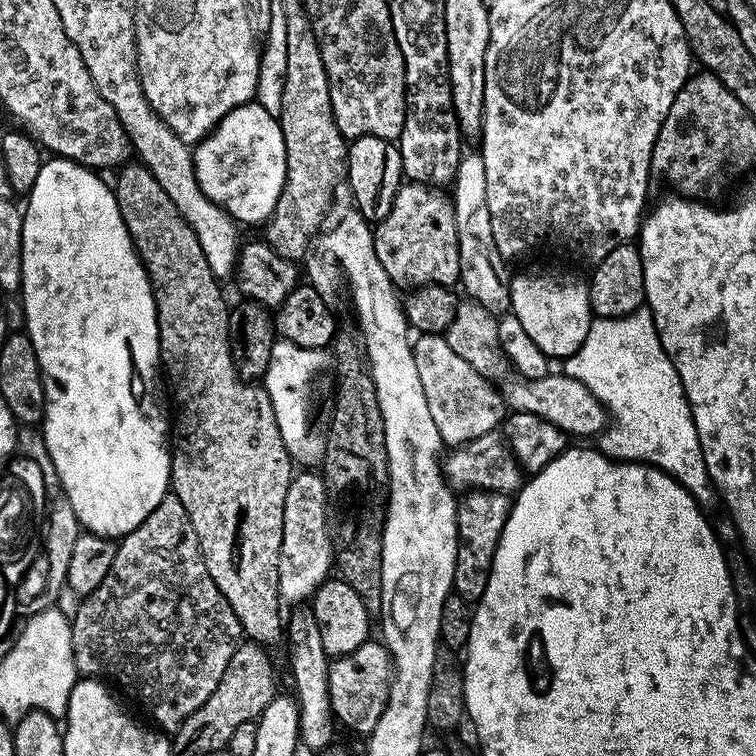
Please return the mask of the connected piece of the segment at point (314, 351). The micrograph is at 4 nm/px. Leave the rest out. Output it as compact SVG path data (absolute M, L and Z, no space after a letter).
M280 338L272 345L272 357L268 369L264 371L262 386L270 394L270 406L274 406L274 418L282 434L282 442L288 455L300 466L312 466L321 459L322 444L308 433L308 403L312 400L312 387L320 376L320 371L330 364L330 356L325 349L298 346L294 342Z

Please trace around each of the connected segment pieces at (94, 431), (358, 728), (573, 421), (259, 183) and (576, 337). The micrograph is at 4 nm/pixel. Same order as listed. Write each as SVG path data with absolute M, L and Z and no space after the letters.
M48 158L45 159L43 166L38 170L38 179L34 182L34 186L26 193L28 205L23 205L24 225L22 226L22 286L18 293L19 299L24 306L26 334L30 338L30 342L34 346L34 354L38 354L38 366L40 373L44 379L44 397L46 398L46 406L44 407L44 419L42 421L42 431L44 433L44 441L48 447L48 456L54 458L54 470L58 470L58 478L64 487L66 498L70 502L70 506L74 506L74 514L78 518L81 529L93 532L99 536L111 536L113 538L122 538L126 534L130 534L143 520L153 512L158 506L158 502L162 502L162 498L169 495L170 485L172 483L172 454L170 451L170 416L164 413L164 400L160 397L160 380L162 384L162 365L160 362L160 335L158 334L158 322L156 321L156 303L154 302L154 294L152 293L152 283L148 281L148 271L144 269L144 263L140 261L140 255L136 253L135 246L132 245L130 234L126 230L126 222L122 218L122 214L118 210L118 202L116 201L116 193L104 180L99 180L97 173L91 168L85 168L82 164L77 164L74 160L66 160L63 158Z
M370 638L350 654L335 657L328 665L328 693L333 717L356 732L371 734L378 718L382 718L382 710L386 710L393 675L392 657L376 638Z
M464 298L456 305L454 322L450 322L446 339L450 350L454 350L456 359L463 358L470 362L478 374L482 374L489 382L496 385L505 405L511 411L538 414L538 418L546 418L546 422L554 422L569 437L599 437L606 427L606 413L603 404L582 382L563 374L549 374L542 378L528 380L513 368L512 363L504 356L498 342L496 329L497 317L487 312L478 302Z
M249 102L227 112L192 148L192 161L202 194L224 209L233 220L241 225L263 225L272 217L288 171L284 135L279 119L269 109Z
M512 276L511 315L522 322L526 334L530 334L534 346L549 358L567 358L582 346L594 319L592 303L588 297L588 285L582 279L563 280L560 276Z

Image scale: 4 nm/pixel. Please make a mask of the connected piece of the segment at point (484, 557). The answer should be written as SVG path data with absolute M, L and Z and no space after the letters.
M468 490L459 497L456 505L458 526L458 554L454 566L452 587L454 592L467 602L478 602L486 594L490 582L494 554L500 545L500 535L506 526L506 518L512 509L509 493L487 490Z

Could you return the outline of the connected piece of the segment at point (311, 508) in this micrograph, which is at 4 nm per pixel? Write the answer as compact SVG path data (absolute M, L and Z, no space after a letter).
M304 470L293 475L286 490L282 514L282 546L278 562L278 590L285 605L296 606L307 601L318 586L329 579L334 568L334 541L330 531L328 485L319 471Z

